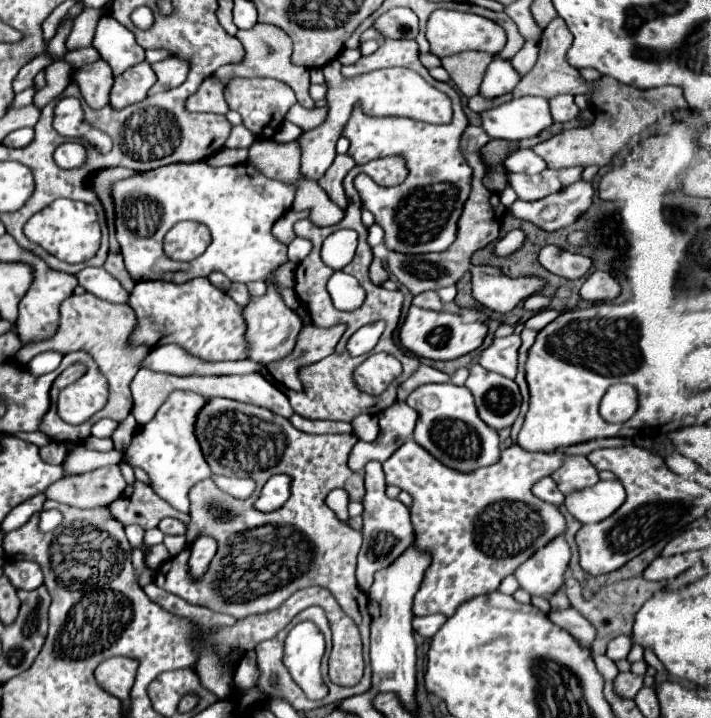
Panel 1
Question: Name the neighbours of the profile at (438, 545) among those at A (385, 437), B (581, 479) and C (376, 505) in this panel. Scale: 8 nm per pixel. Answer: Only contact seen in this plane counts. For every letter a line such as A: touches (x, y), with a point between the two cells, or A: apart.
A: touches (396, 449)
B: touches (559, 466)
C: touches (412, 525)

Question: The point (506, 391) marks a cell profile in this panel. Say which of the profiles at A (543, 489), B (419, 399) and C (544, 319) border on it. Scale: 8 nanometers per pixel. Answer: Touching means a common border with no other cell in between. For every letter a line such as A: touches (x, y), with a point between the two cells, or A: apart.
A: apart
B: touches (478, 411)
C: apart

